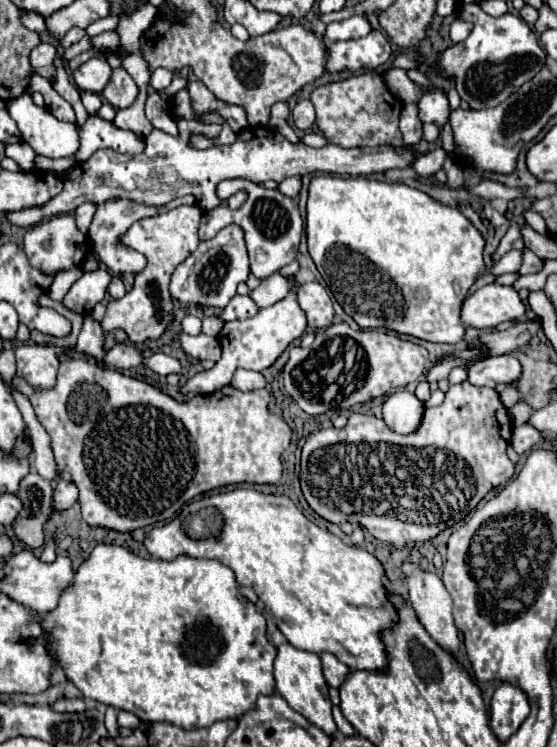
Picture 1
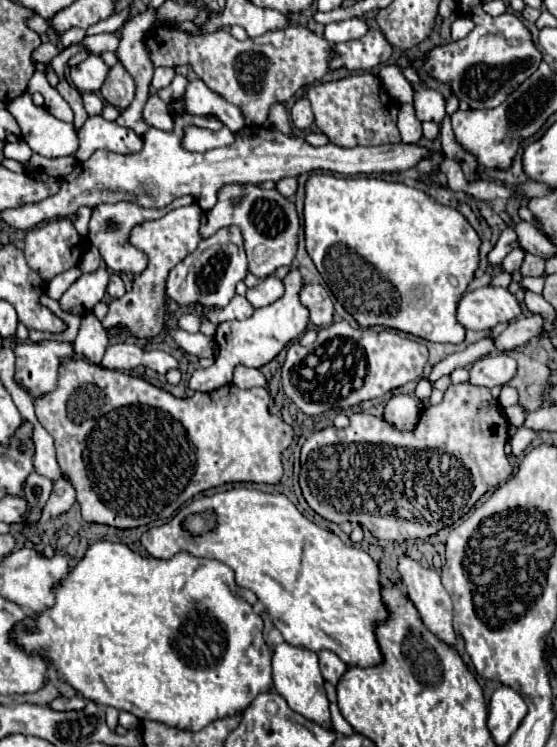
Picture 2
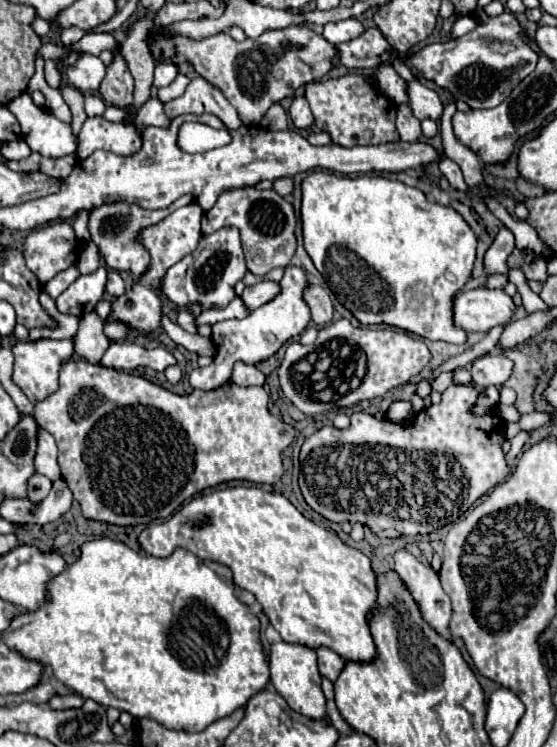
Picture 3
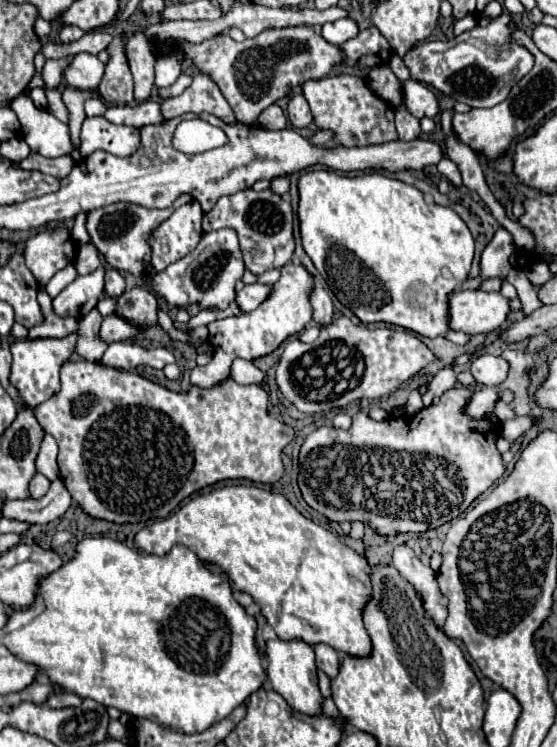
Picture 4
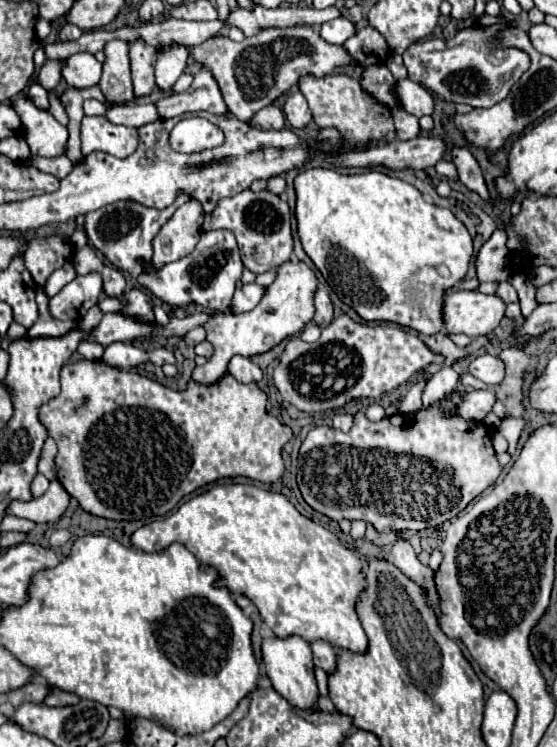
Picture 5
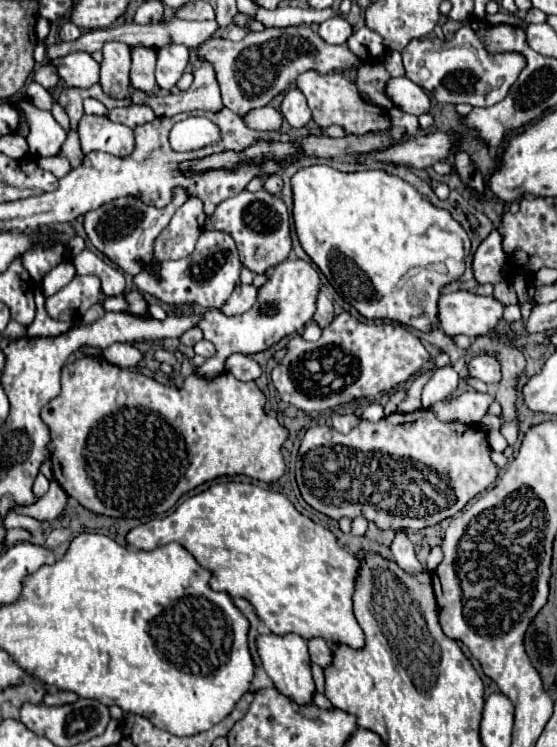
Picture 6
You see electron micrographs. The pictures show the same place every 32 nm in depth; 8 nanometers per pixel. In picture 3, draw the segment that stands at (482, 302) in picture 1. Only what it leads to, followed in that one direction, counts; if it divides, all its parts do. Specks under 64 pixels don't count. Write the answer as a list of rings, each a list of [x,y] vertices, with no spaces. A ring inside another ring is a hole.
[[[464,290],[452,302],[454,324],[464,332],[488,332],[494,326],[510,322],[516,306],[504,290]]]

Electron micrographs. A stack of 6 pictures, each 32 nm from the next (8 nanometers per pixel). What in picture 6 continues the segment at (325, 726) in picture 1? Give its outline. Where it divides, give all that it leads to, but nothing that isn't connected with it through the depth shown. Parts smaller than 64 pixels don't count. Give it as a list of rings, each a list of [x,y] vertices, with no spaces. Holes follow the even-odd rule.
[[[290,632],[288,636],[276,636],[276,634],[260,634],[256,638],[256,650],[260,656],[260,662],[266,670],[266,674],[272,678],[274,686],[288,698],[292,698],[298,704],[310,704],[314,694],[314,680],[310,672],[310,654],[306,648],[304,638]]]

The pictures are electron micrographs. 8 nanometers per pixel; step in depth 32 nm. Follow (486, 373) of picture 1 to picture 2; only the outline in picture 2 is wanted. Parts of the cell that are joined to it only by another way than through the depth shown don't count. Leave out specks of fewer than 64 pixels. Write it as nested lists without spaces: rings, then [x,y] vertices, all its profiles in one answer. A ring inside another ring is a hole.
[[[508,354],[484,356],[476,360],[470,368],[470,384],[476,386],[502,386],[516,374],[516,362]]]

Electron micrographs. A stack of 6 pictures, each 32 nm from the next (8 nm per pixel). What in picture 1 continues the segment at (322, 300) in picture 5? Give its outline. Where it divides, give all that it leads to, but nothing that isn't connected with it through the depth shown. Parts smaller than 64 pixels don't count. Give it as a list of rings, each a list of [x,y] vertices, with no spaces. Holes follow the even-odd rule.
[[[306,282],[298,288],[298,302],[308,316],[312,330],[328,328],[334,318],[334,308],[328,292],[318,282]]]

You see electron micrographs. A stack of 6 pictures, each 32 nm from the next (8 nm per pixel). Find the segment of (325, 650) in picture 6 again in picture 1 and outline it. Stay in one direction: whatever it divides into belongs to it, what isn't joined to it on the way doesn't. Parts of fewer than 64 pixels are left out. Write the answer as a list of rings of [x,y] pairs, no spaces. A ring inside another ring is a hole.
[[[322,652],[322,654],[320,654],[320,660],[322,660],[322,672],[324,672],[326,682],[328,682],[330,686],[338,688],[338,686],[344,682],[344,678],[348,676],[350,668],[348,668],[346,664],[342,664],[342,662],[340,662],[336,656],[332,656],[330,652]]]

